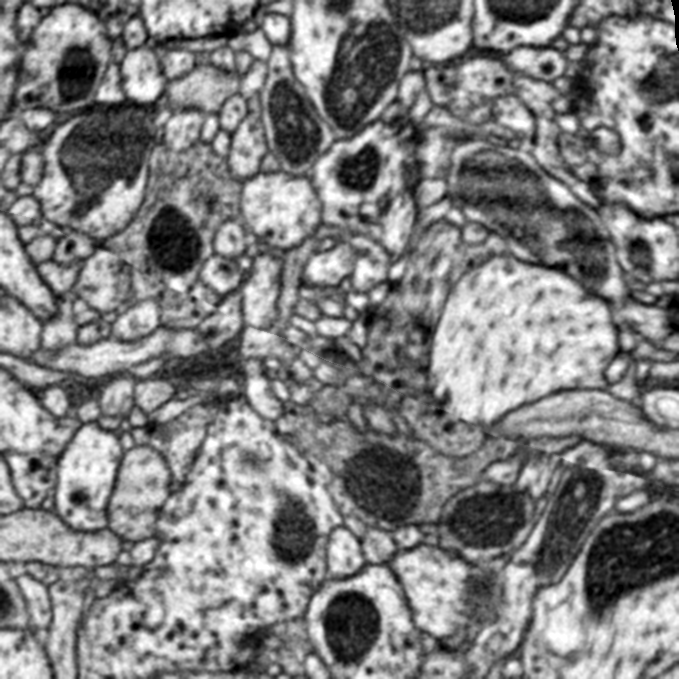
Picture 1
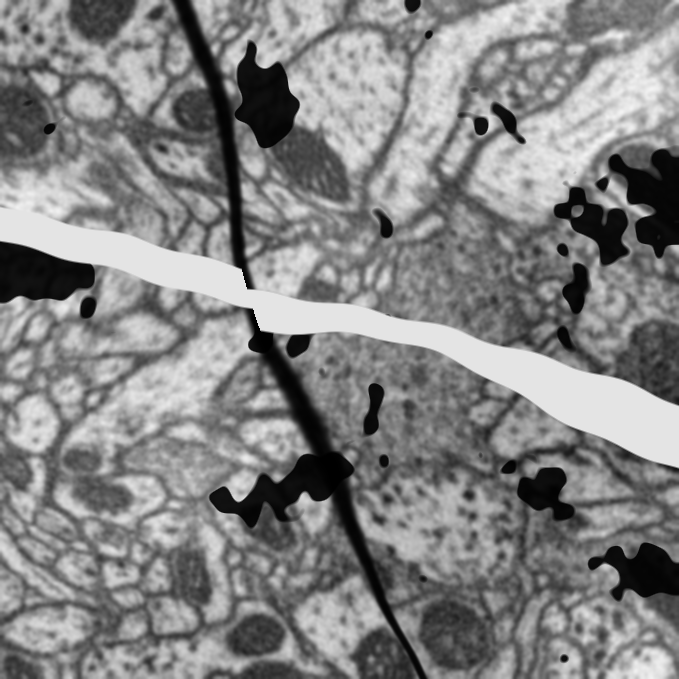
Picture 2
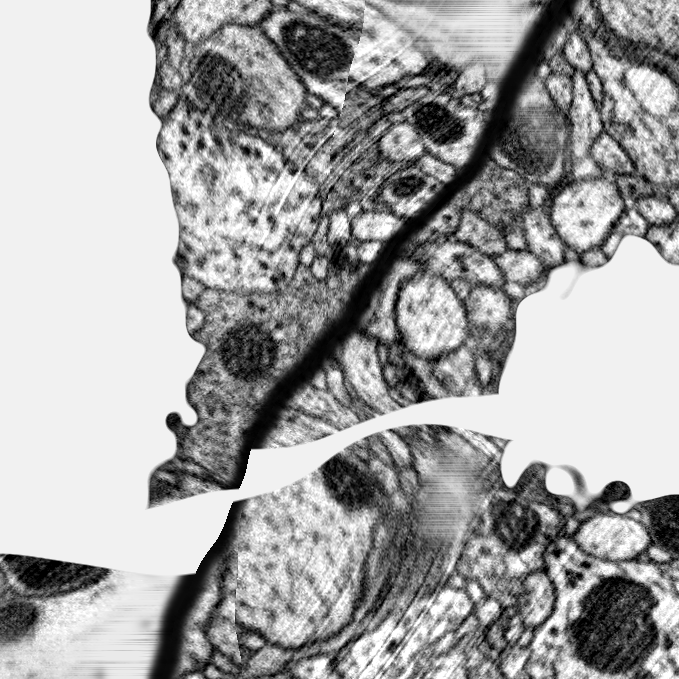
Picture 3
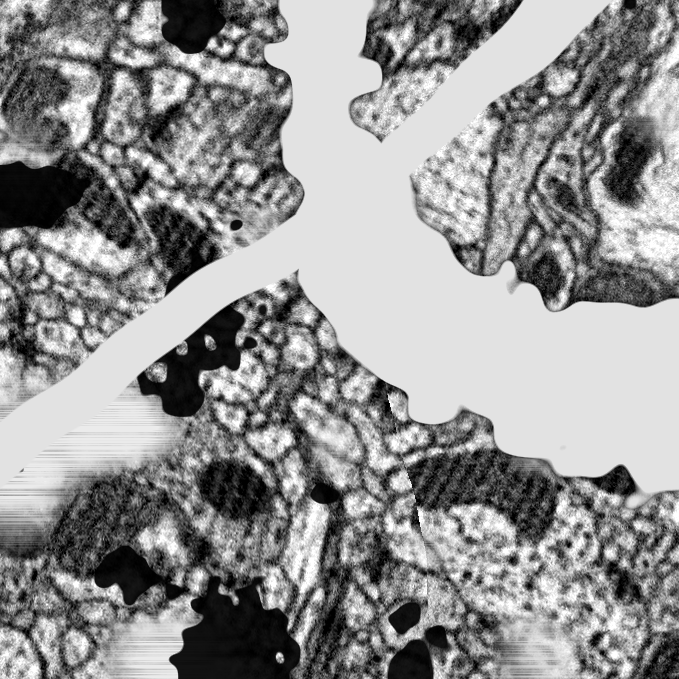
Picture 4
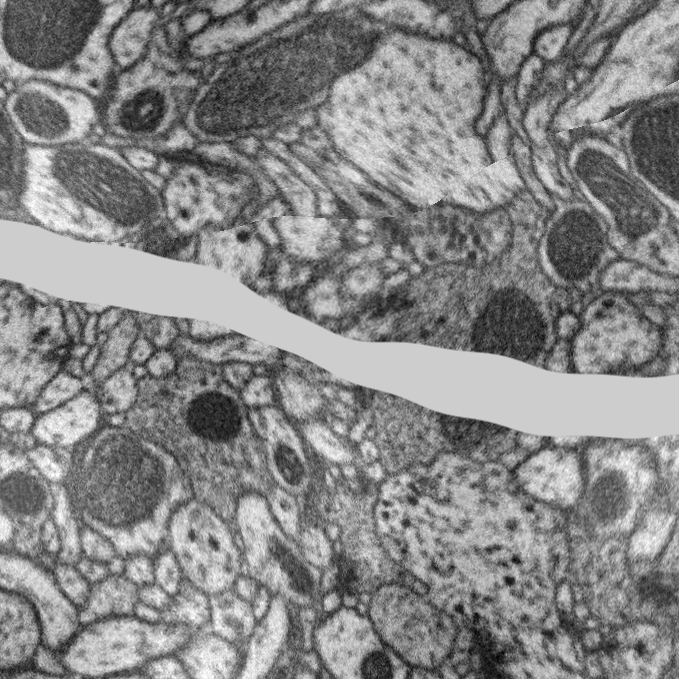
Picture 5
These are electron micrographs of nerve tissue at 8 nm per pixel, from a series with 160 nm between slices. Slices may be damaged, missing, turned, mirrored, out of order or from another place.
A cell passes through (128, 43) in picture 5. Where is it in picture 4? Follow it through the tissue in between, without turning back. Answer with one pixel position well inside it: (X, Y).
(157, 20)

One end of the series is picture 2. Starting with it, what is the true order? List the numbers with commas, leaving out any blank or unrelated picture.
2, 3, 5, 1, 4

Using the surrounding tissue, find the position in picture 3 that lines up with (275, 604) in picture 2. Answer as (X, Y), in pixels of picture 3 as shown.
(447, 70)

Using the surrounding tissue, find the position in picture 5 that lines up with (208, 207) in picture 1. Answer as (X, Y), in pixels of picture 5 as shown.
(193, 386)

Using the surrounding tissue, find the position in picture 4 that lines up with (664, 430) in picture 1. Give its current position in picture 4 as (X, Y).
(577, 87)

